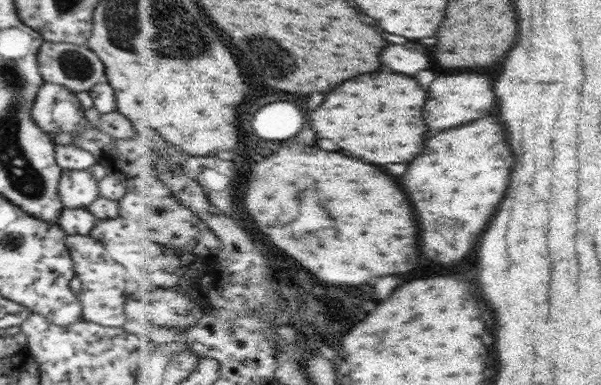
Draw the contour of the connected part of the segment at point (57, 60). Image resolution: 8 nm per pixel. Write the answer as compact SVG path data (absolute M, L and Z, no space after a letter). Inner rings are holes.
M47 42L38 50L38 69L44 82L52 82L67 87L73 92L85 92L99 83L107 83L105 67L101 59L93 53L87 43L77 46L66 42Z

